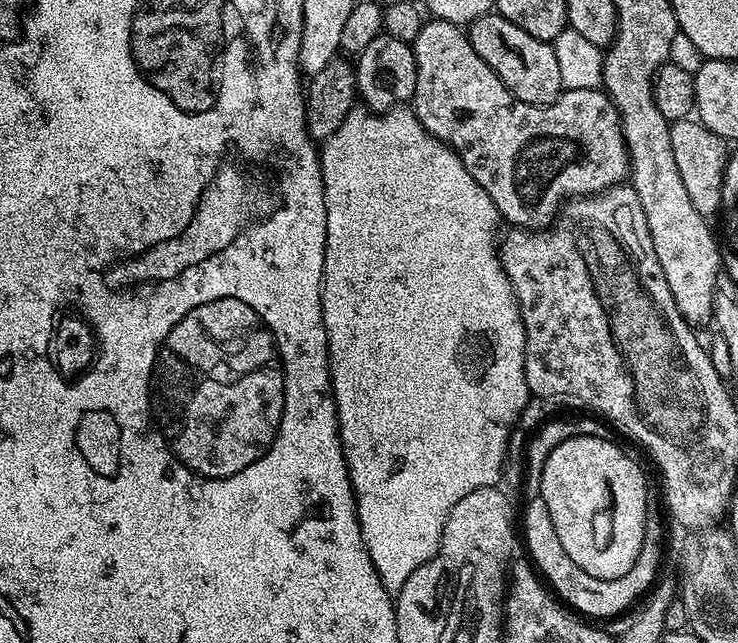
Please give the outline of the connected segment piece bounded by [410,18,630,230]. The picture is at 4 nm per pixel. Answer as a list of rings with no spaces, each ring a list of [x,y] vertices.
[[[432,18],[425,22],[411,46],[416,59],[416,89],[410,101],[412,111],[431,136],[459,154],[474,182],[490,194],[497,213],[503,219],[505,216],[509,225],[546,228],[556,219],[566,198],[602,192],[629,175],[628,148],[624,145],[620,115],[607,92],[600,88],[570,88],[561,91],[553,104],[541,106],[522,102],[514,98],[498,74],[478,58],[478,50],[469,42],[467,31],[445,20]]]

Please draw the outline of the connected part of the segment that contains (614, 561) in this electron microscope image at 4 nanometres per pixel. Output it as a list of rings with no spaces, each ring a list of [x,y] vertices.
[[[571,436],[569,440],[550,450],[546,466],[542,466],[542,474],[538,478],[540,496],[544,499],[545,510],[548,511],[547,523],[552,524],[554,531],[558,533],[562,550],[570,554],[570,562],[574,562],[574,566],[603,580],[622,578],[622,574],[626,574],[626,570],[634,566],[634,558],[638,558],[638,550],[642,550],[646,510],[650,506],[648,480],[644,477],[643,470],[614,440],[603,440],[597,436]]]

